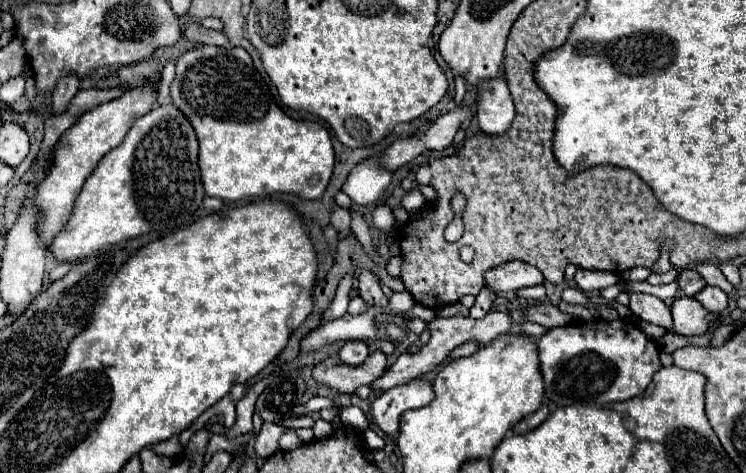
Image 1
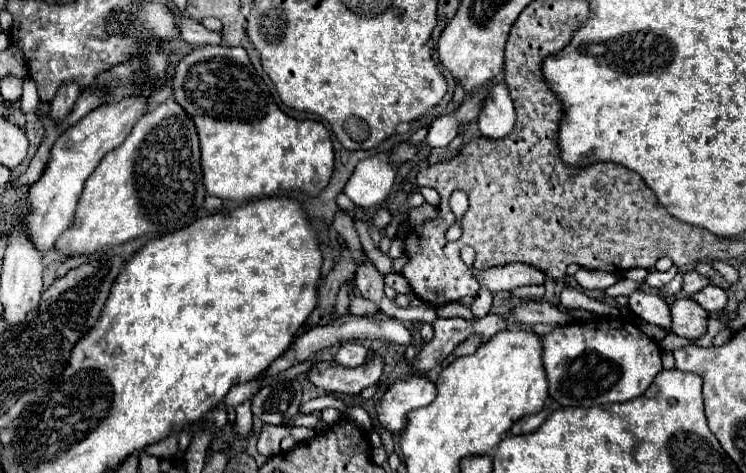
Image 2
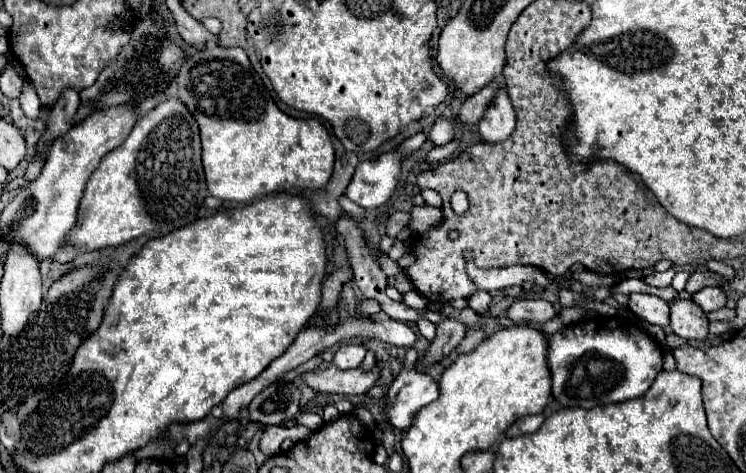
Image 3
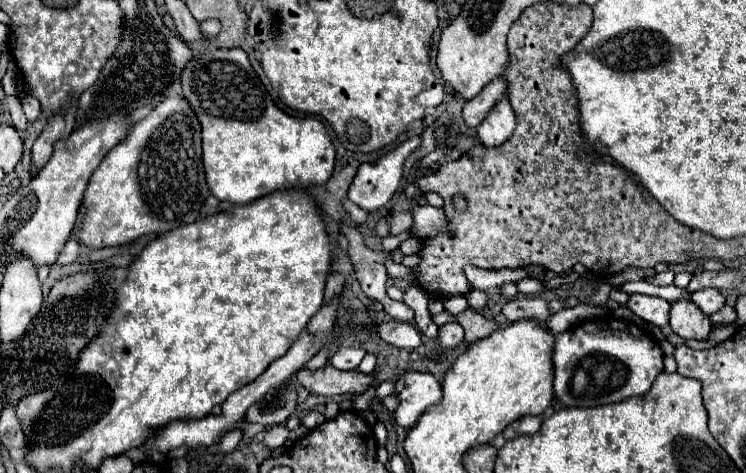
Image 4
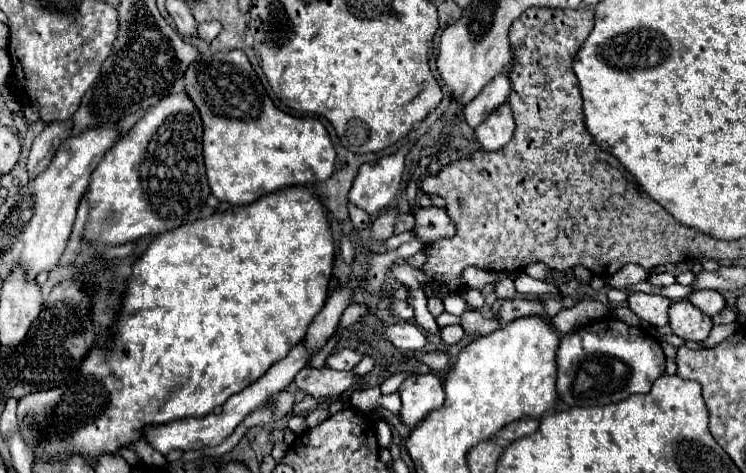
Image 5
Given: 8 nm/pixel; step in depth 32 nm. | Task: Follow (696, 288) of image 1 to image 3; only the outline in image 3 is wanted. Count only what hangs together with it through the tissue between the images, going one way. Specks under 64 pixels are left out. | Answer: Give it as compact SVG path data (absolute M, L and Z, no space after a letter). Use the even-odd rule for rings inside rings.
M694 272L690 274L688 278L688 284L686 284L686 292L688 294L694 294L706 286L718 286L718 288L726 288L730 284L730 280L718 272Z

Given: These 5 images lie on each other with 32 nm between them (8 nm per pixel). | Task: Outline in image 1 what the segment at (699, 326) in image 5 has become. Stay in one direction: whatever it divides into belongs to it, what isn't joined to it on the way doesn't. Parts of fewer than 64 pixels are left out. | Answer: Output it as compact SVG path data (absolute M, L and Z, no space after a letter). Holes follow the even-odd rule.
M676 298L670 308L674 332L680 336L702 336L708 330L708 324L716 320L716 316L710 314L696 298Z

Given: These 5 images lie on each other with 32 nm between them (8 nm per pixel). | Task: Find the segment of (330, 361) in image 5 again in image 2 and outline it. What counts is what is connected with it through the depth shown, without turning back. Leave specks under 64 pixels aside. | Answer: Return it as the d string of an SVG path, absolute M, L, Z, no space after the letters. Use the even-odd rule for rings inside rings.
M348 342L343 344L338 350L338 354L336 354L336 362L340 364L340 366L350 367L358 367L362 365L368 354L368 350L361 344L355 342Z

